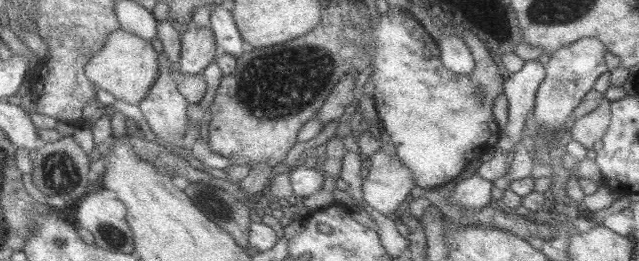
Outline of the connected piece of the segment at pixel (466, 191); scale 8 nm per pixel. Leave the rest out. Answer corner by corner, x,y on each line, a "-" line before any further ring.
477,173
456,183
448,199
450,203
461,205
466,209
480,210
488,205
494,205
490,194
492,184
493,182

